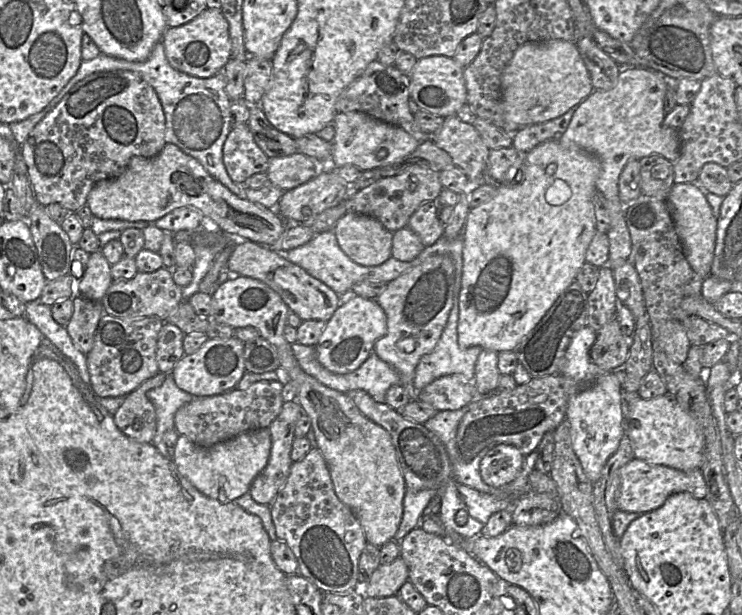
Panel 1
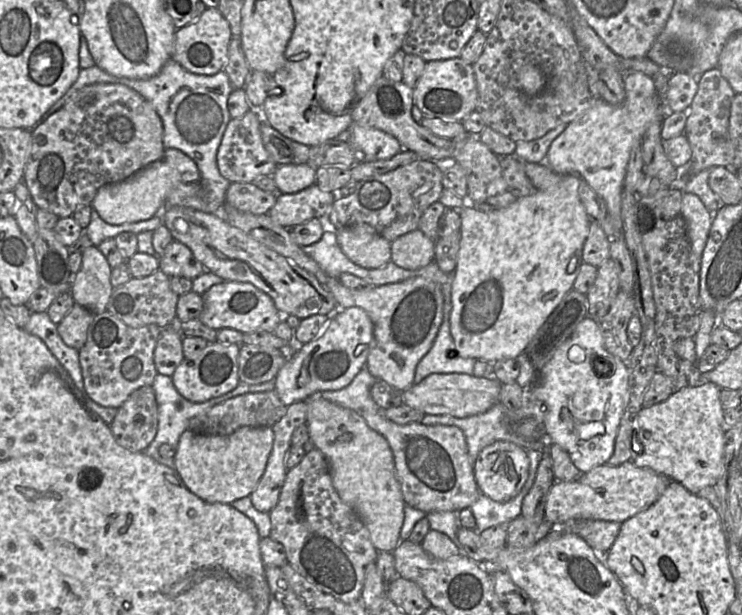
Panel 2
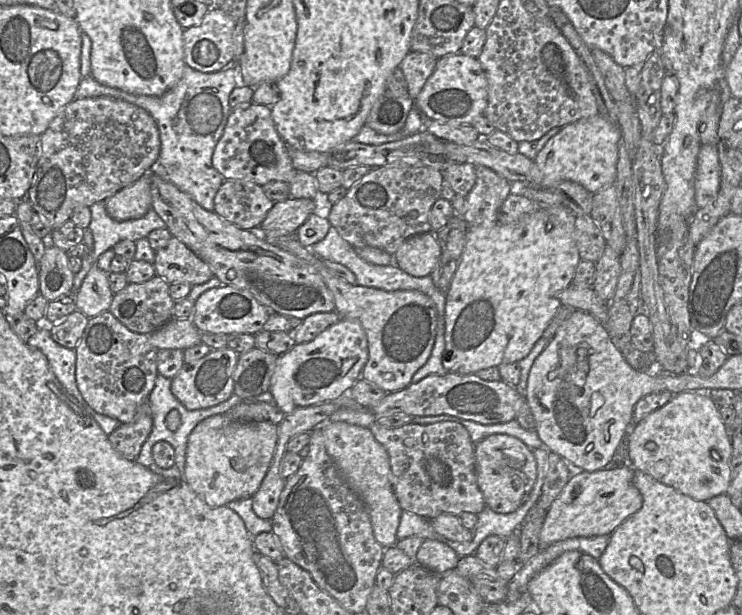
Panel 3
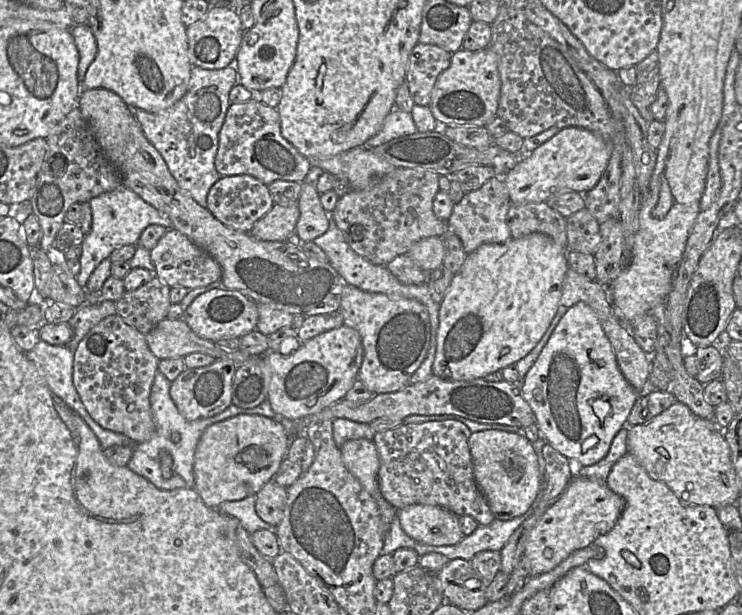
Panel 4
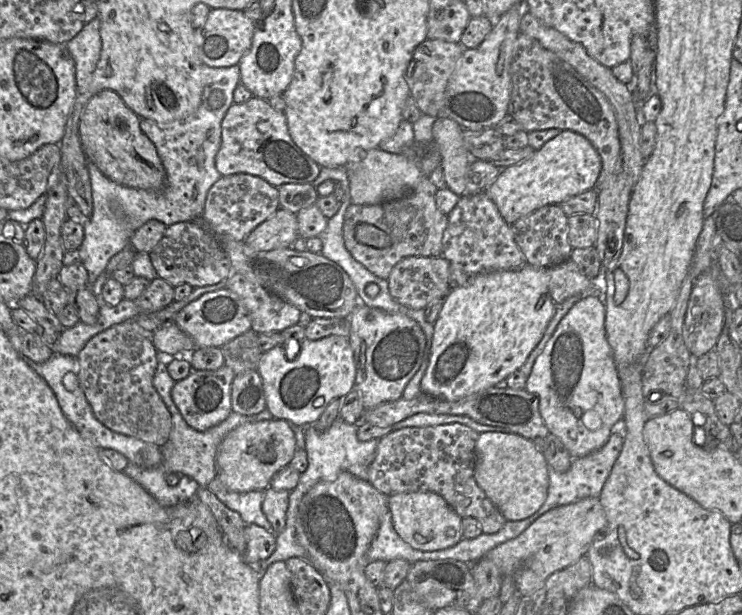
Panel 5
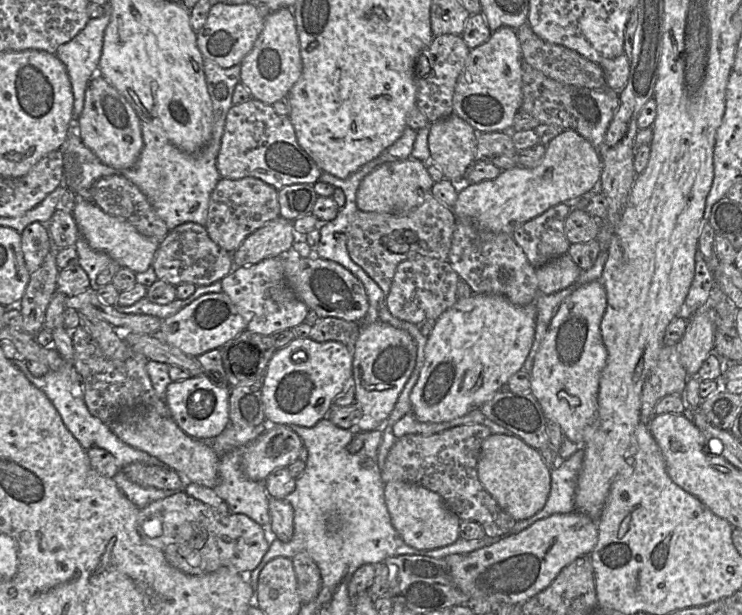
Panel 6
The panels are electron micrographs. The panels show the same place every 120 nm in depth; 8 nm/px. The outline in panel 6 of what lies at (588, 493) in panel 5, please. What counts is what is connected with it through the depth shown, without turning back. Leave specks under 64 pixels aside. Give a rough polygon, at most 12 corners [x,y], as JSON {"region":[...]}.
{"region":[[584,450],[551,470],[546,504],[526,528],[553,514],[575,511]]}

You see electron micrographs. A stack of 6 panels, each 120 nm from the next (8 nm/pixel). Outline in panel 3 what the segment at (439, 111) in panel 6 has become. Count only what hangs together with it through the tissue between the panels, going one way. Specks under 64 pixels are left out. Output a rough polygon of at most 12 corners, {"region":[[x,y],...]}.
{"region":[[412,51],[399,66],[416,99],[438,58]]}

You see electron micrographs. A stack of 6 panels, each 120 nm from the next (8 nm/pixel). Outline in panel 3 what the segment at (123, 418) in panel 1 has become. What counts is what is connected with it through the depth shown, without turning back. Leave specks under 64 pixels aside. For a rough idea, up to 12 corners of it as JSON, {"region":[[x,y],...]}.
{"region":[[148,402],[134,420],[108,435],[112,447],[135,460],[153,427]]}

